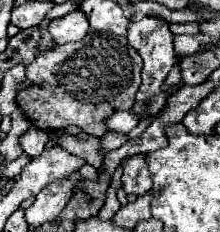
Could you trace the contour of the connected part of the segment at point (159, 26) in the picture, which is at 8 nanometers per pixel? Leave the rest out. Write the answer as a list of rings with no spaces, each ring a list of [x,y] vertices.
[[[154,16],[154,18],[142,18],[140,22],[132,22],[130,28],[128,28],[128,34],[126,38],[130,40],[130,44],[138,50],[138,54],[142,56],[144,60],[144,68],[142,68],[142,86],[136,94],[136,104],[142,106],[142,102],[152,102],[152,108],[148,112],[150,114],[156,114],[160,112],[160,108],[166,104],[168,100],[168,94],[160,88],[166,74],[170,72],[170,68],[174,68],[178,64],[178,58],[174,54],[174,48],[172,48],[172,40],[174,40],[174,34],[170,32],[170,26],[168,22],[164,22],[160,16]]]

